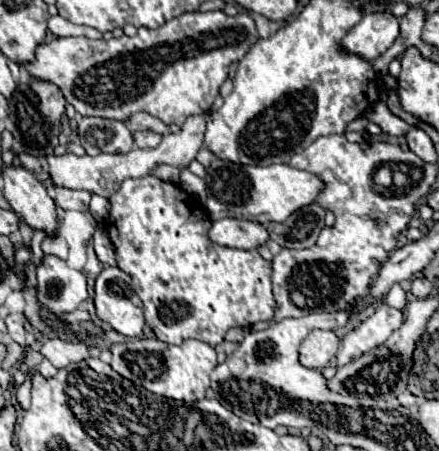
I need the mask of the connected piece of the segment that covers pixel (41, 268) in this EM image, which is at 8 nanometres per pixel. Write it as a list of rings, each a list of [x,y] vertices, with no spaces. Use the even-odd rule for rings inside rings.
[[[45,254],[41,258],[41,264],[37,266],[37,300],[41,302],[43,308],[47,308],[53,314],[63,314],[63,312],[73,312],[85,298],[87,298],[87,280],[79,270],[73,270],[67,266],[65,260]]]

